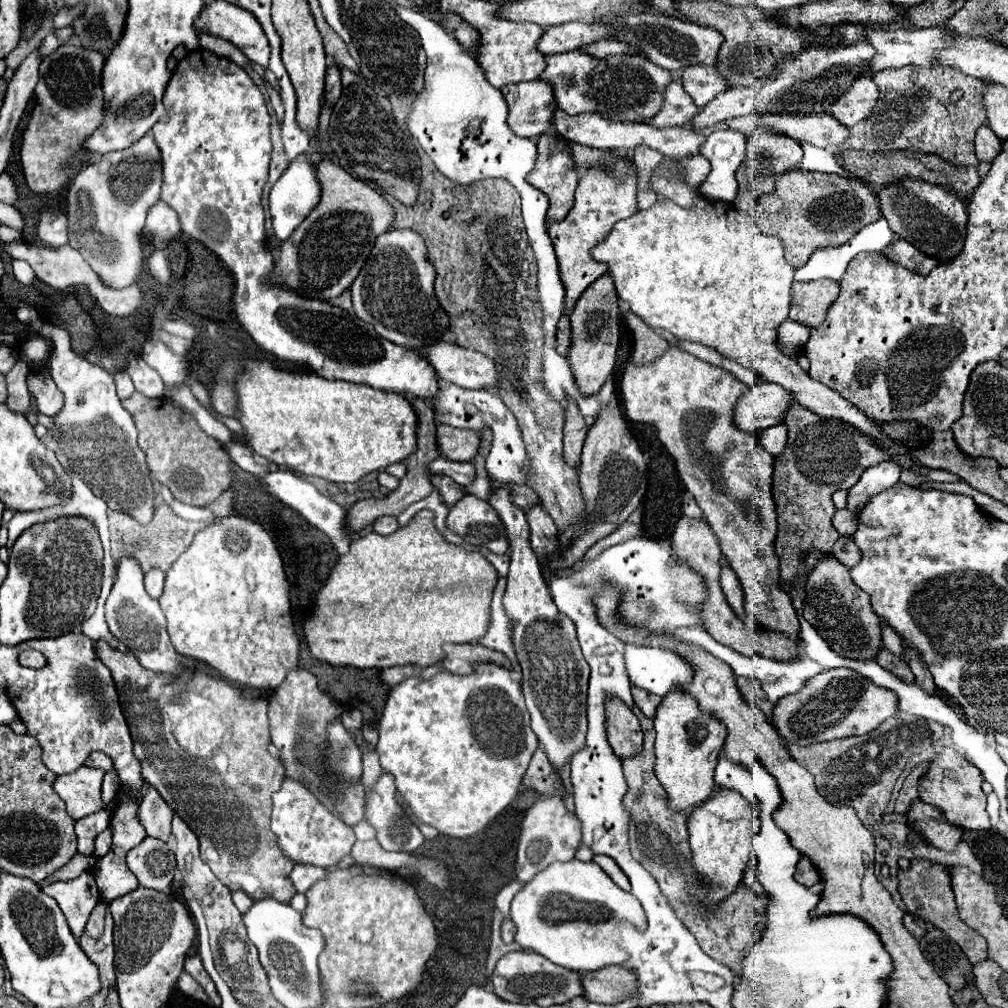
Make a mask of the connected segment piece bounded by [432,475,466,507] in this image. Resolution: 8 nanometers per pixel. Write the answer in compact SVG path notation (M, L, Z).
M432 475L432 485L440 491L444 503L450 507L466 495L466 489L456 485L456 481L452 481L448 475Z

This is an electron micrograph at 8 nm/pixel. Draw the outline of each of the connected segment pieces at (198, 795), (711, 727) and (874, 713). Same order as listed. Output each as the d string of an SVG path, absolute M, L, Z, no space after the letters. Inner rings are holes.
M96 641L94 649L116 683L120 707L134 741L134 755L142 767L142 779L148 781L170 809L196 833L202 861L210 865L212 873L230 891L244 891L254 901L272 897L290 903L296 895L290 881L294 863L284 857L276 835L270 831L272 793L280 789L286 775L282 763L268 751L268 701L244 699L240 691L224 679L196 669L182 669L178 677L154 673L140 665L132 651L122 653L106 641ZM180 691L200 693L208 705L216 707L206 707L204 717L180 717L174 725L174 737L172 721L164 713L164 705L176 701L170 699L180 697ZM216 743L220 749L212 753ZM254 785L260 787L258 793L252 791Z
M676 685L664 695L654 715L656 777L668 791L670 809L690 813L692 807L712 795L714 769L726 741L726 727L712 713L702 713L698 701Z
M830 669L812 677L800 693L782 697L774 709L774 725L788 743L810 745L812 741L866 735L888 717L894 717L896 711L898 701L894 691L874 685L852 669Z

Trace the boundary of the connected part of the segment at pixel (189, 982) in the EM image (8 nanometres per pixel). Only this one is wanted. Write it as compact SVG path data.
M182 973L180 979L178 979L178 987L184 995L192 997L192 999L198 999L198 1001L208 1001L208 995L204 993L204 989L198 985L198 981L194 977L190 977L188 973Z

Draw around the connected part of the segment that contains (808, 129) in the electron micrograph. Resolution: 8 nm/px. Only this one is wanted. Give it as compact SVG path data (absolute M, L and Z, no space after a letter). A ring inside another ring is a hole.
M828 113L820 115L744 115L726 121L726 127L742 131L746 137L752 129L768 127L780 135L794 137L800 143L812 143L816 147L838 147L850 137L850 129L840 125L836 117Z

